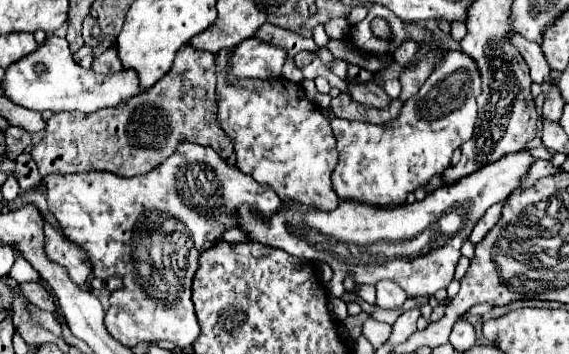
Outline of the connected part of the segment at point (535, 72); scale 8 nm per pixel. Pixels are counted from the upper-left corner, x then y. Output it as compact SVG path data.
M515 32L515 36L509 34L509 42L515 44L517 50L521 52L521 56L525 58L525 62L527 62L527 66L531 70L533 82L539 82L541 84L541 82L545 82L551 76L551 68L549 68L549 64L545 60L545 54L541 50L541 44L533 44L533 42L525 40L523 36L519 36L517 32Z

